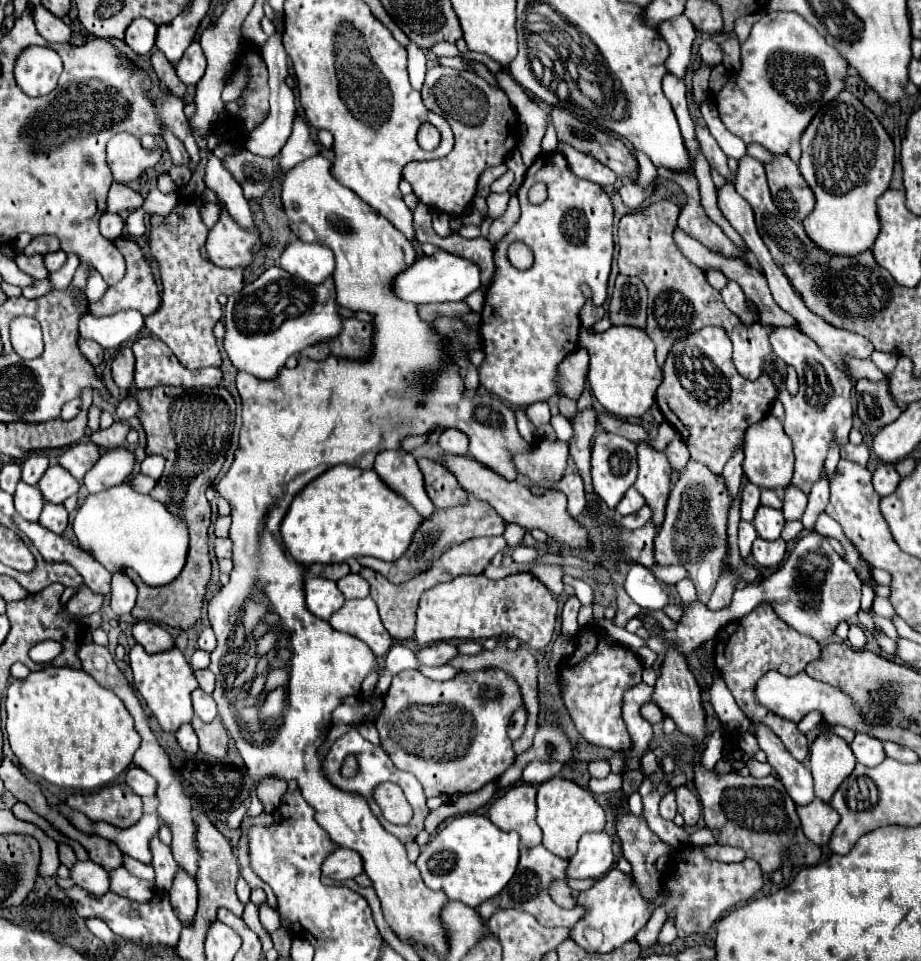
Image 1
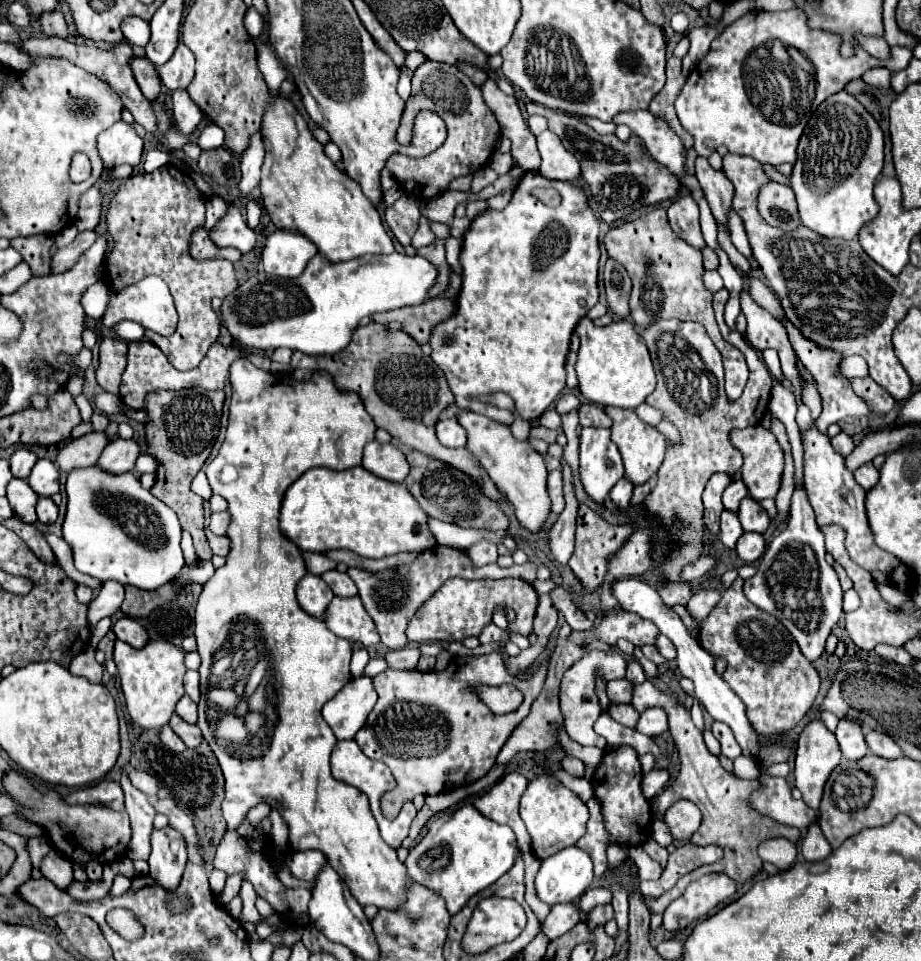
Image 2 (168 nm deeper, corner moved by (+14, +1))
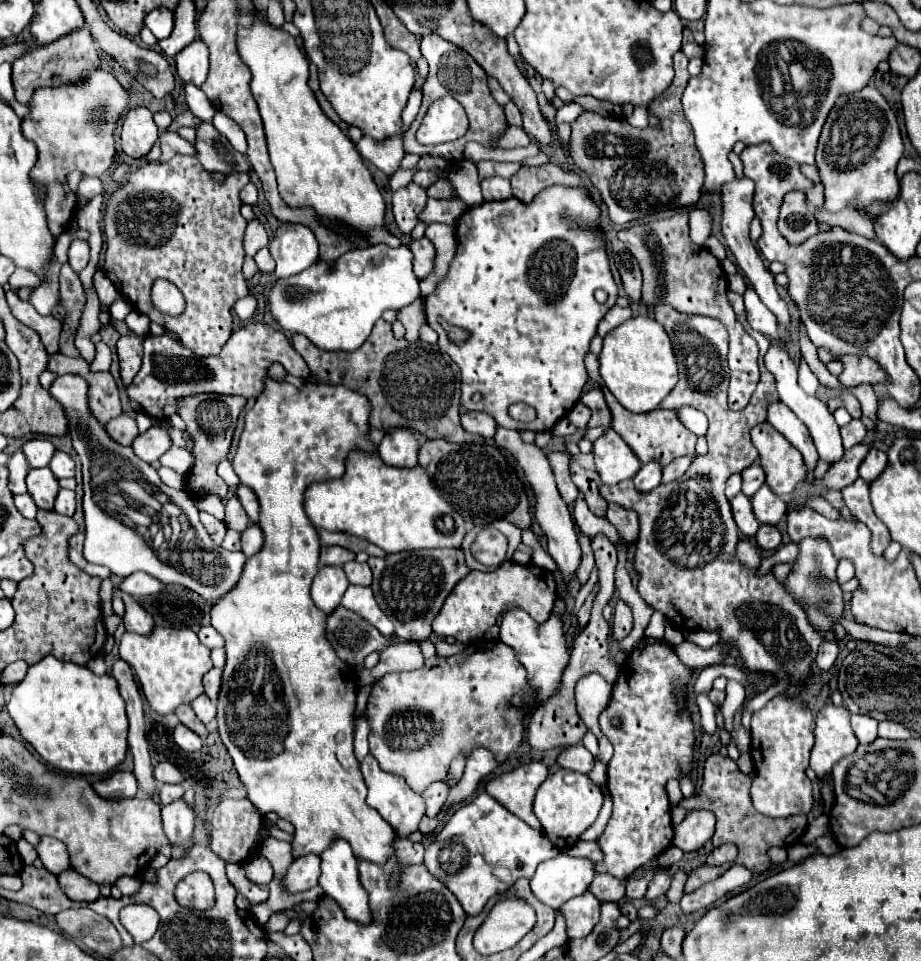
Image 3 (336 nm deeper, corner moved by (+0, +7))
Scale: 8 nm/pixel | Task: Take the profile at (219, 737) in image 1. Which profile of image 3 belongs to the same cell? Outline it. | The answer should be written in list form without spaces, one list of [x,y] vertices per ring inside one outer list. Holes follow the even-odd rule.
[[[183,704],[183,706],[179,706],[177,710],[175,710],[175,714],[177,714],[177,718],[179,718],[179,722],[183,724],[183,726],[187,726],[187,728],[191,728],[191,730],[195,730],[195,734],[199,734],[201,738],[207,738],[207,728],[205,728],[205,724],[195,716],[195,712],[191,710],[191,706],[189,704]]]

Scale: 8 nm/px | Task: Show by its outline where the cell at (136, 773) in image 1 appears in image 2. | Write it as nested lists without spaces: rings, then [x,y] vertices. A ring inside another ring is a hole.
[[[129,770],[129,780],[131,780],[133,786],[139,788],[143,794],[155,796],[155,792],[157,792],[157,782],[155,782],[155,778],[149,776],[147,772],[143,772],[143,770]]]

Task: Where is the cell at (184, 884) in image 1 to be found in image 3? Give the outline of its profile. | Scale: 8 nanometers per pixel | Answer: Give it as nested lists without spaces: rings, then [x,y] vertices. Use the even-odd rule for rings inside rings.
[[[175,800],[171,804],[163,806],[163,828],[167,832],[167,838],[175,848],[191,848],[191,834],[195,826],[195,814],[193,808],[185,800]]]

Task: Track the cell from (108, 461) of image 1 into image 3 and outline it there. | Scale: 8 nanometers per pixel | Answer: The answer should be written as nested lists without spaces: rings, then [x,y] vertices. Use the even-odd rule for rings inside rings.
[[[153,426],[145,434],[139,434],[131,444],[135,454],[149,464],[157,462],[171,448],[171,436],[167,428],[169,426]]]

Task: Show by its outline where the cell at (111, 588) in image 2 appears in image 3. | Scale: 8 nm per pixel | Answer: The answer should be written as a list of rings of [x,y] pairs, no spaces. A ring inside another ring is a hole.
[[[135,572],[131,576],[127,576],[121,586],[123,592],[131,594],[131,596],[149,596],[149,594],[157,594],[163,590],[163,584],[159,580],[155,580],[153,576],[145,574],[145,572]]]

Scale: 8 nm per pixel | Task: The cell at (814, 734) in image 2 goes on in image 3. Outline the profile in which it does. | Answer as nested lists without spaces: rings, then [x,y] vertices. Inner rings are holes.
[[[825,704],[815,718],[815,746],[811,750],[811,768],[821,780],[831,772],[833,764],[843,756],[855,752],[857,738],[849,724],[849,710],[845,706]]]

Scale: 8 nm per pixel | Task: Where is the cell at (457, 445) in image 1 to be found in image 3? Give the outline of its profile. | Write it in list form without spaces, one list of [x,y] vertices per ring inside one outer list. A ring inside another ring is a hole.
[[[465,412],[461,416],[461,424],[467,432],[479,434],[483,438],[493,438],[497,430],[497,422],[493,416],[487,416],[485,412]]]

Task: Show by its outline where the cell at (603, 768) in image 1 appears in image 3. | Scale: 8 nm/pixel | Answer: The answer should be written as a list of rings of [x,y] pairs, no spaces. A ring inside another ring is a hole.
[[[577,744],[577,746],[565,748],[557,756],[557,764],[561,768],[567,768],[567,770],[575,770],[575,772],[581,772],[581,774],[589,774],[591,768],[593,768],[593,764],[595,764],[595,758],[593,758],[593,754],[583,744]]]

